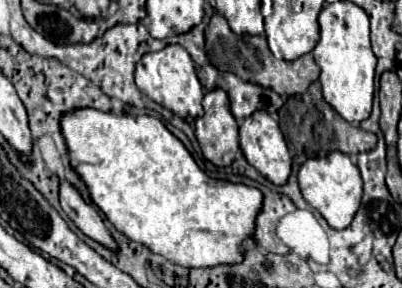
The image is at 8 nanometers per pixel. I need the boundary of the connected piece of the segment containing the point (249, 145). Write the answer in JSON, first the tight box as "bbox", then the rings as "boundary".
{"bbox":[239,111,291,185],"boundary":[[[255,111],[241,121],[239,143],[247,161],[275,185],[285,185],[291,173],[291,155],[283,133],[267,111]]]}

